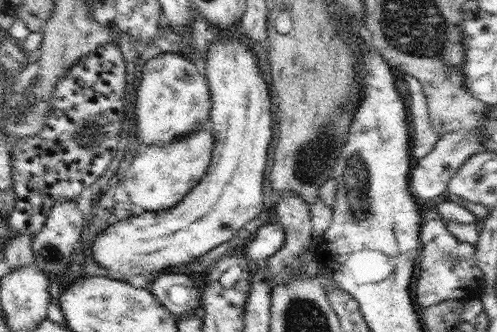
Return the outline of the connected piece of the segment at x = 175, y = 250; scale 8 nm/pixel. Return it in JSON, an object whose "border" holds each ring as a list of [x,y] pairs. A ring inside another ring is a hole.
{"border":[[[222,35],[219,40],[214,41],[212,47],[209,49],[208,57],[206,60],[206,81],[211,93],[211,110],[209,117],[209,128],[211,129],[210,134],[213,139],[213,152],[211,152],[211,164],[207,167],[207,171],[205,171],[205,175],[203,178],[197,183],[196,187],[191,189],[191,192],[187,194],[182,201],[179,201],[177,205],[171,207],[171,209],[167,210],[159,210],[159,211],[144,211],[140,215],[131,216],[125,219],[121,219],[113,224],[109,224],[107,229],[103,230],[103,232],[99,232],[96,235],[95,242],[93,242],[93,246],[91,246],[91,251],[93,252],[93,257],[95,257],[95,261],[107,269],[108,273],[112,277],[116,277],[117,279],[123,279],[124,281],[133,281],[137,282],[137,280],[144,280],[144,278],[151,279],[152,277],[158,275],[159,273],[164,273],[165,271],[169,271],[172,267],[179,267],[179,265],[185,265],[187,263],[193,263],[193,261],[199,259],[205,253],[209,253],[211,249],[215,249],[221,243],[225,243],[225,241],[229,241],[239,229],[241,229],[244,225],[247,225],[251,219],[255,219],[264,208],[263,203],[263,172],[265,171],[265,165],[267,164],[267,150],[269,147],[269,143],[271,141],[271,133],[272,133],[272,122],[271,120],[271,111],[270,111],[270,89],[269,86],[265,83],[265,81],[261,77],[261,72],[257,65],[258,58],[257,53],[253,52],[249,49],[250,47],[246,47],[245,45],[239,43],[236,35]]]}

